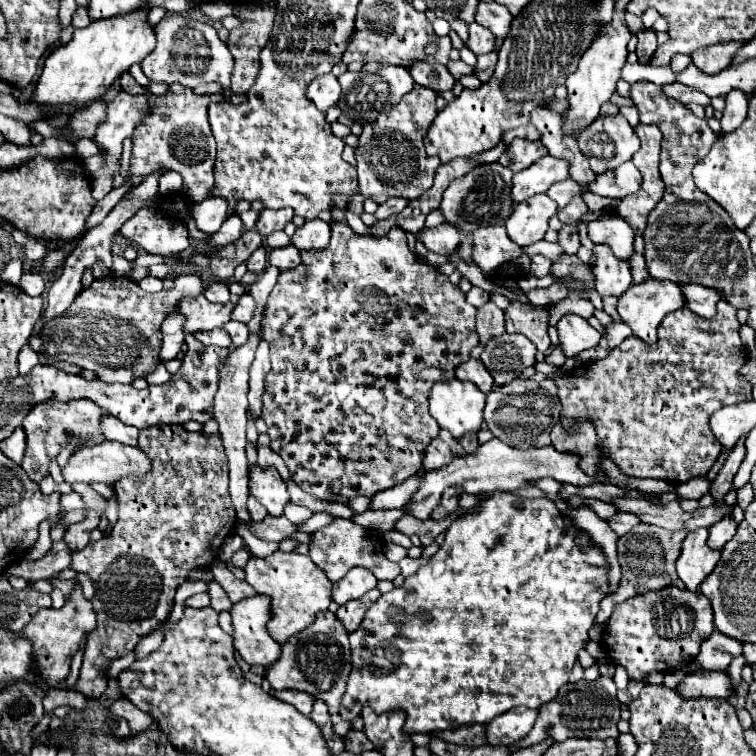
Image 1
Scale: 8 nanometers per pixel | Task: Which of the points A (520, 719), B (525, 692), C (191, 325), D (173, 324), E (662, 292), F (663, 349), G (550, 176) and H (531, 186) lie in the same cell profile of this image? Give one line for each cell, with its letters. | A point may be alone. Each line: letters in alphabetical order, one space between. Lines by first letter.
A
B
C
D
E
F
G H

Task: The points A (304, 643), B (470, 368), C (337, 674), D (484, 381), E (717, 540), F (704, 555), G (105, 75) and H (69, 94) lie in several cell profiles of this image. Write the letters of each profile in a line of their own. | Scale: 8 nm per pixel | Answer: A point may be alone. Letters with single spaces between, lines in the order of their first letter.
A C
B D
E
F
G H

